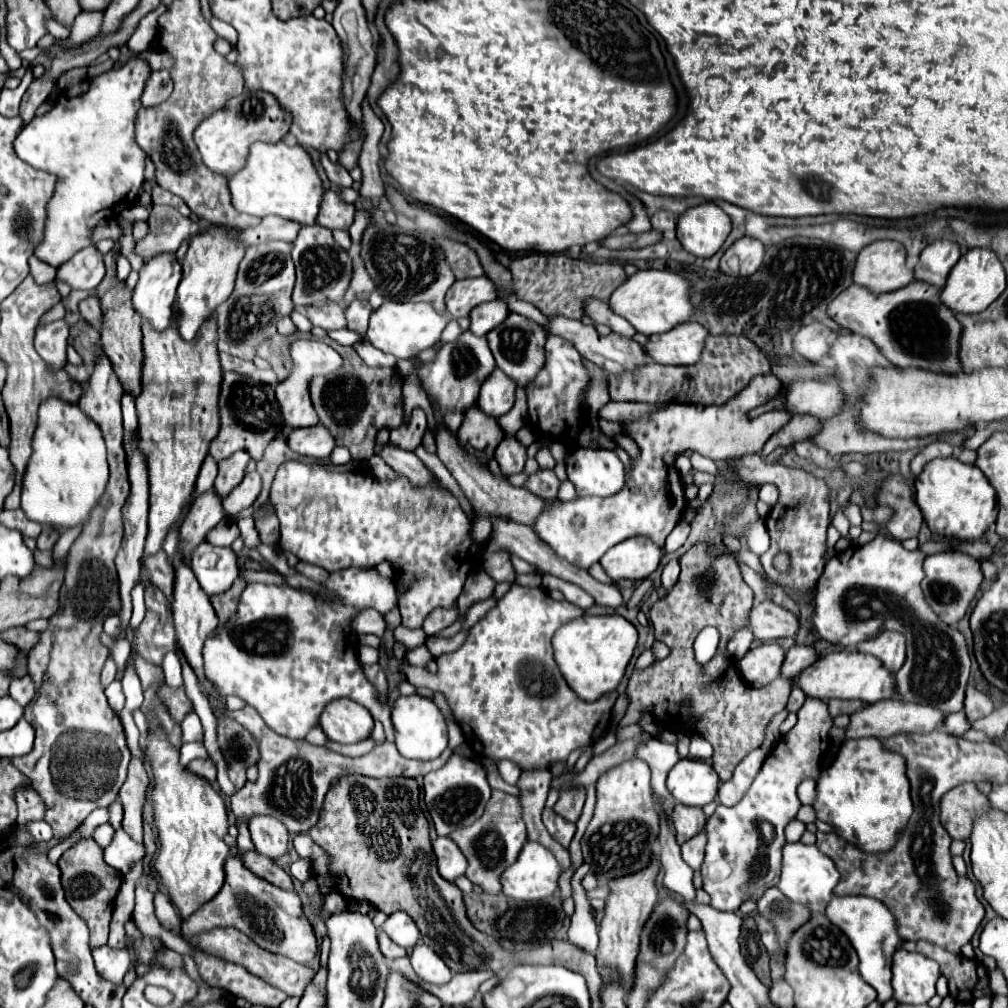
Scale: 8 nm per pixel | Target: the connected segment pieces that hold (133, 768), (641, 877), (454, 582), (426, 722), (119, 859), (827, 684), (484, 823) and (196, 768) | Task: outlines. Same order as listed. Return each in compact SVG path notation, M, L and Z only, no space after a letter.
M132 757L128 765L128 777L118 797L124 810L122 828L137 842L143 841L142 807L146 803L148 785L150 785L150 779L148 779L144 763Z
M652 857L650 865L644 867L642 871L624 875L620 879L612 879L608 883L610 895L606 899L604 917L600 921L600 931L598 931L600 947L596 951L596 961L598 961L598 971L600 971L600 975L604 975L604 979L608 979L610 969L618 969L626 991L632 987L632 979L634 979L640 931L642 931L648 915L652 913L654 905L658 903L658 889L656 889L658 871L660 871L660 863L656 861L656 857Z
M288 461L276 473L270 499L280 519L278 547L296 555L300 561L318 565L328 573L348 567L376 567L388 561L394 569L396 585L404 585L404 591L398 591L398 609L402 613L402 625L408 629L422 627L424 619L436 607L454 607L468 575L478 566L474 561L481 561L484 547L472 539L472 521L456 497L436 483L414 487L400 473L394 479L378 479L372 471L366 471L366 475L356 471L332 473L316 463Z
M420 695L410 697L398 697L392 705L392 725L394 725L394 743L398 751L406 759L436 759L446 747L448 747L448 727L444 723L442 711L432 703L430 699L424 699Z
M118 829L114 833L112 843L108 847L104 847L104 861L106 861L106 865L114 867L122 875L126 875L130 871L132 863L136 863L144 855L146 855L144 847L136 845L122 829Z
M838 651L818 659L814 665L800 671L800 675L792 681L792 685L800 687L806 697L816 697L822 701L862 699L866 703L876 703L880 699L888 699L896 695L894 675L886 671L886 667L876 657L854 653L854 651Z
M492 791L484 815L470 827L452 831L452 835L448 837L460 847L460 851L468 859L466 877L474 885L480 885L486 893L500 893L500 875L504 873L504 869L508 869L508 865L516 861L522 845L526 843L526 827L522 821L518 797L502 791Z
M194 759L192 763L188 763L188 771L210 783L216 781L216 765L212 759Z

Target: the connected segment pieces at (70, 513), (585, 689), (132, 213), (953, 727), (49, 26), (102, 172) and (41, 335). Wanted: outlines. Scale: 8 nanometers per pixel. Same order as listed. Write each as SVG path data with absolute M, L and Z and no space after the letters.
M48 397L40 403L38 425L32 437L32 457L26 463L22 475L22 495L20 509L28 519L36 523L48 523L52 527L74 527L88 521L92 507L98 503L108 481L108 463L106 463L106 445L102 439L100 427L80 411L78 405L72 405L58 397Z
M582 615L564 627L560 627L552 637L554 661L564 675L570 689L584 701L596 701L604 693L614 691L624 677L626 665L634 655L638 641L636 627L620 615Z
M132 205L132 207L126 207L124 211L122 211L122 217L124 219L128 219L128 221L147 221L149 217L149 210L142 205Z
M958 711L956 715L946 715L946 723L942 729L952 735L964 735L970 729L970 723L968 723L964 711Z
M52 19L46 21L46 31L48 31L50 35L54 35L56 39L66 39L66 37L70 35L70 29L68 29L68 27L64 29L60 23L56 23L56 21L52 21Z
M134 59L122 69L84 79L66 89L48 115L32 119L16 137L14 149L20 159L58 175L54 197L48 203L44 243L36 249L36 257L48 265L60 267L80 247L92 245L90 231L98 221L108 217L112 209L120 211L132 187L134 195L138 195L144 183L144 151L134 139L134 123L150 73L148 61Z
M64 319L36 329L34 347L52 371L64 369L66 365L66 345L68 345L66 341L68 341L68 323Z

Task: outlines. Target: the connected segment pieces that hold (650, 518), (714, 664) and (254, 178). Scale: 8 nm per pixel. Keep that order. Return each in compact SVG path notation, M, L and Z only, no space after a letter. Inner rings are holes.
M772 373L758 375L740 395L730 399L726 405L670 403L650 417L624 423L626 435L632 437L640 447L640 457L632 461L624 489L604 501L594 501L594 497L580 497L574 501L548 499L548 509L536 519L534 531L560 557L568 559L568 563L580 569L588 569L592 563L598 563L610 547L630 537L648 537L658 547L664 547L666 537L678 525L680 513L686 505L684 487L680 487L680 475L674 465L676 457L686 449L697 450L714 461L758 453L768 437L776 433L788 417L786 413L766 413L750 419L746 413L766 403L778 391L780 381Z
M696 545L690 551L686 551L682 555L682 573L680 573L678 583L670 589L670 593L664 599L660 599L660 603L654 603L650 609L650 619L654 623L656 639L670 647L670 655L644 671L632 673L632 677L628 681L628 689L626 689L630 695L630 707L624 715L624 719L620 721L620 725L630 725L630 723L636 723L636 719L642 711L650 711L666 727L676 727L678 731L698 733L698 735L706 737L714 747L714 769L716 769L720 781L728 781L732 777L736 765L750 751L754 751L756 747L762 745L764 729L766 729L768 721L786 707L788 695L792 691L792 685L788 683L788 679L776 679L772 685L762 687L762 689L746 687L736 671L736 665L730 665L730 661L726 659L728 639L740 627L744 627L748 623L748 611L752 609L752 597L754 597L754 593L744 583L738 561L734 557L726 555L720 559L710 559L702 545ZM708 625L712 625L720 631L720 643L718 643L718 651L712 657L712 661L708 661L704 667L700 667L694 659L692 643L694 643L696 635Z
M254 143L250 147L248 163L242 171L234 173L228 181L232 193L232 205L256 217L278 215L298 221L302 225L314 225L318 207L322 201L322 179L312 163L310 153L302 145L278 143Z

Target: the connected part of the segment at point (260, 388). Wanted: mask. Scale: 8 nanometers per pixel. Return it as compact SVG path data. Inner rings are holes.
M224 373L222 393L220 393L220 433L210 443L210 455L216 461L226 459L238 449L248 451L252 459L258 461L266 445L278 435L280 425L282 425L282 415L270 385L258 383L238 373Z

